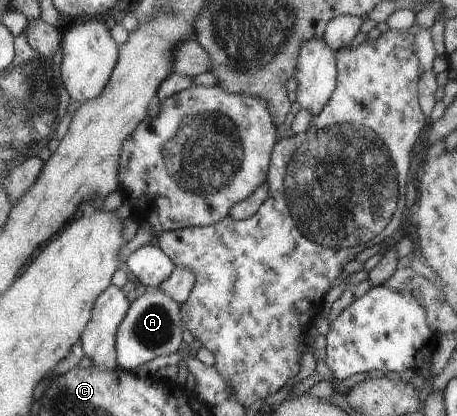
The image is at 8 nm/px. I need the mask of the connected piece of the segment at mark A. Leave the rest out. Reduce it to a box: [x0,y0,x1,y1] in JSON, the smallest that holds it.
[115,287,185,371]

